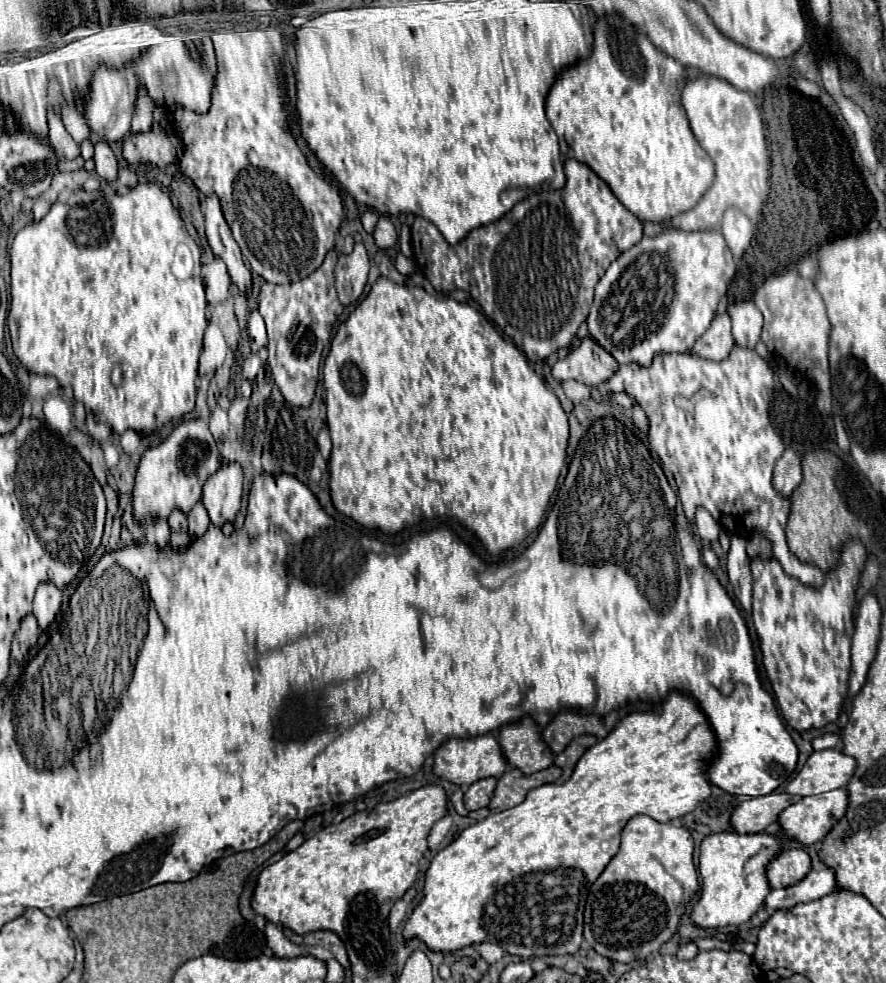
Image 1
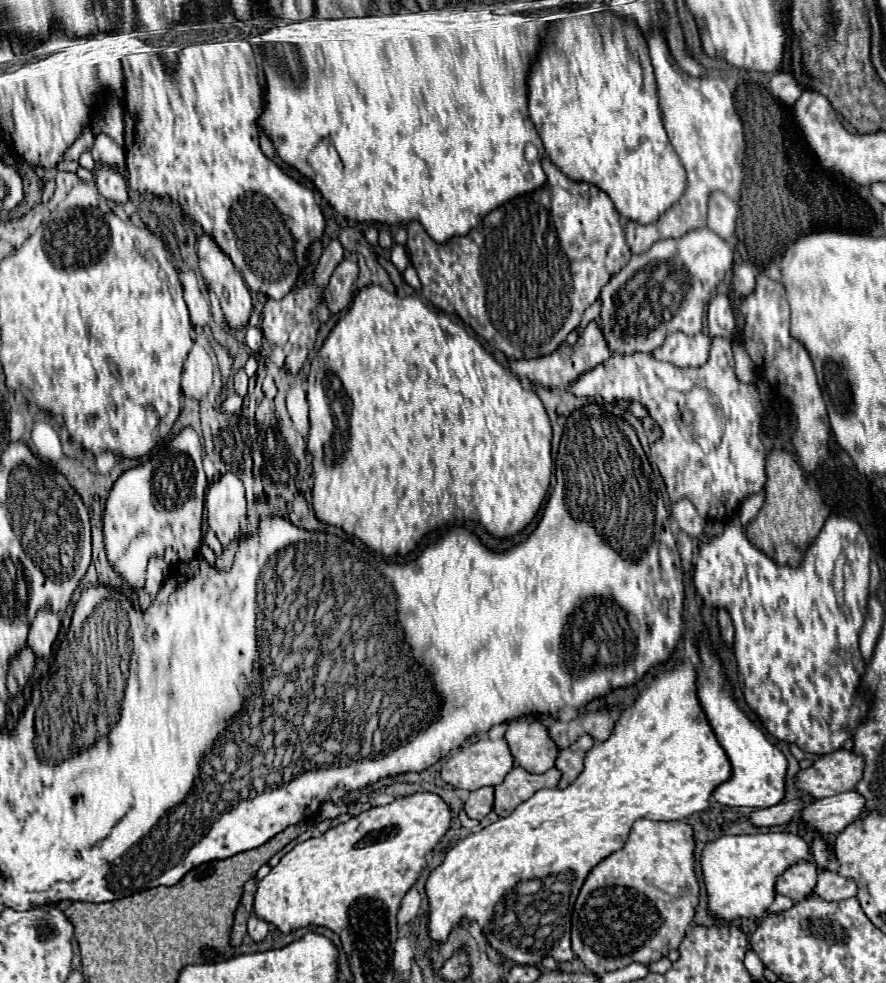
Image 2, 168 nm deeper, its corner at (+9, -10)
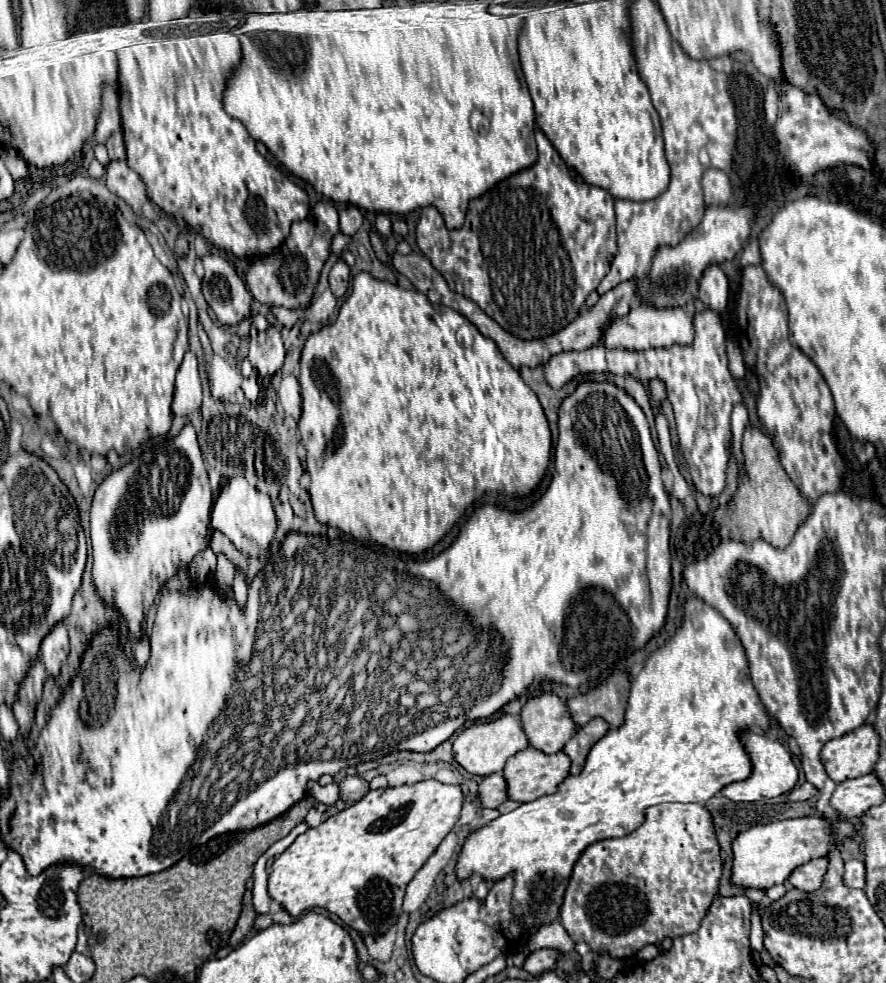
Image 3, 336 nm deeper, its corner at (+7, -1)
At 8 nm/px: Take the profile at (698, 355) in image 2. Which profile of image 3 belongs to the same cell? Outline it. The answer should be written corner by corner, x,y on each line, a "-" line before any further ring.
644,303
632,307
628,315
614,317
602,331
602,345
608,349
628,349
628,351
646,351
646,349
660,349
670,347
674,343
690,345
694,339
694,321
688,317
682,307
672,309
656,309

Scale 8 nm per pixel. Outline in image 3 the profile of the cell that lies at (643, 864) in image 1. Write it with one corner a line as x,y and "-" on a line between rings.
662,803
662,805
654,805
654,807
648,807
646,821
636,831
632,831
630,835
620,837
620,839
602,839
602,841
596,841
596,843
588,845
582,851
580,859
574,863
572,879
568,881
568,887
566,887
566,893
564,893
564,903
562,903
562,909
560,909
560,921
562,921
564,929
568,931
568,935
574,941
586,941
592,947
594,953
610,955
610,957
632,957
646,945
658,945
664,937
674,939
674,937
688,935
688,933
696,931
700,927
704,915
708,913
710,903
718,895
722,867
724,867
724,863
722,863
722,857
720,857
720,845
718,845
718,839
716,839
716,829
712,827
712,815
708,815
708,809
704,805
700,805
700,803

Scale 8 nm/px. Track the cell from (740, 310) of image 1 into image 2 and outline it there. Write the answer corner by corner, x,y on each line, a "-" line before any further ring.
716,294
708,304
708,332
710,336
726,336
728,340
734,340
736,320
730,300
724,294

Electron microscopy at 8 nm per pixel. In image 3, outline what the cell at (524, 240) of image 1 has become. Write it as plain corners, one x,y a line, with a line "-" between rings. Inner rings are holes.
536,127
538,161
504,181
482,197
470,201
466,221
460,229
446,229
436,207
424,207
416,227
416,243
432,265
444,275
450,289
472,299
502,329
520,339
548,337
578,317
586,297
596,291
618,251
614,199
606,189
576,181
546,135
-
566,251
570,265
558,265
556,253

